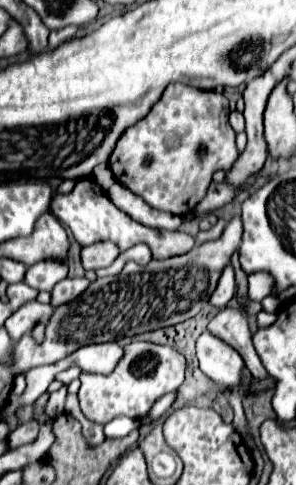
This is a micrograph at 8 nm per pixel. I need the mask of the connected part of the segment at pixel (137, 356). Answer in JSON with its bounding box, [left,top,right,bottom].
[79,342,185,424]

